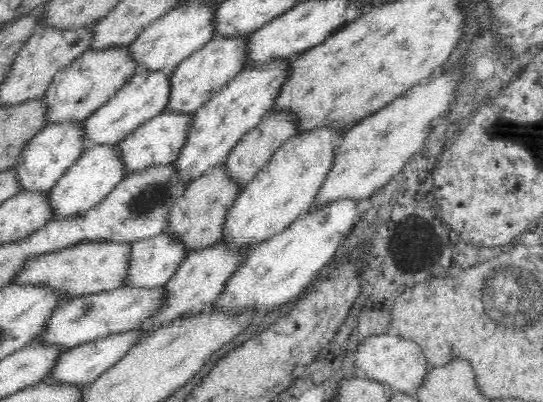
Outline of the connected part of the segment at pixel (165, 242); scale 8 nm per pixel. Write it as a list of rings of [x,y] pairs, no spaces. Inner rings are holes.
[[[164,233],[134,240],[130,243],[130,255],[121,281],[122,286],[129,289],[162,288],[186,255],[188,253],[185,253],[181,243]]]

